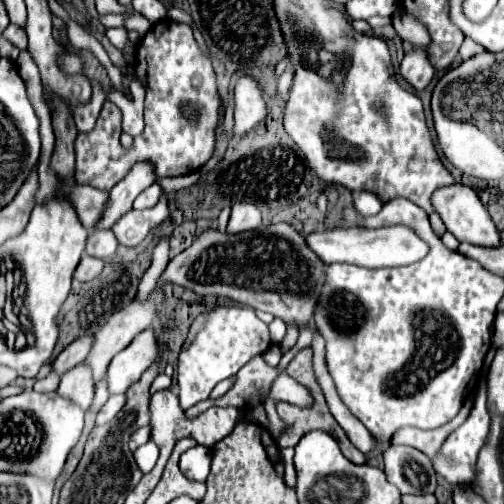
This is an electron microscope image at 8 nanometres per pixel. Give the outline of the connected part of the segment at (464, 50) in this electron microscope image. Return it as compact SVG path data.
M464 39L462 47L460 47L460 57L462 57L462 59L470 59L472 55L482 53L482 51L484 51L484 47L480 47L478 43L474 43L472 39Z

